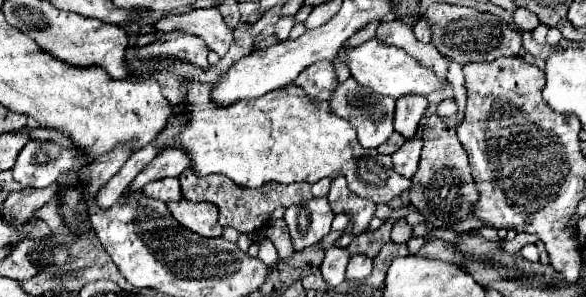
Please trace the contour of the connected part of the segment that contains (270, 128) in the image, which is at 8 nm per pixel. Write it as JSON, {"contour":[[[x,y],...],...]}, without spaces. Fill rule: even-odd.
{"contour":[[[195,83],[187,91],[187,103],[179,107],[189,111],[189,125],[179,139],[167,143],[167,147],[185,147],[199,175],[223,173],[241,187],[261,187],[269,181],[315,183],[323,177],[335,179],[343,175],[353,193],[373,203],[389,203],[411,187],[411,179],[393,169],[389,155],[381,155],[377,149],[363,149],[345,119],[331,115],[325,101],[303,95],[293,83],[261,99],[239,101],[231,107],[215,107],[209,91],[211,83]]]}

